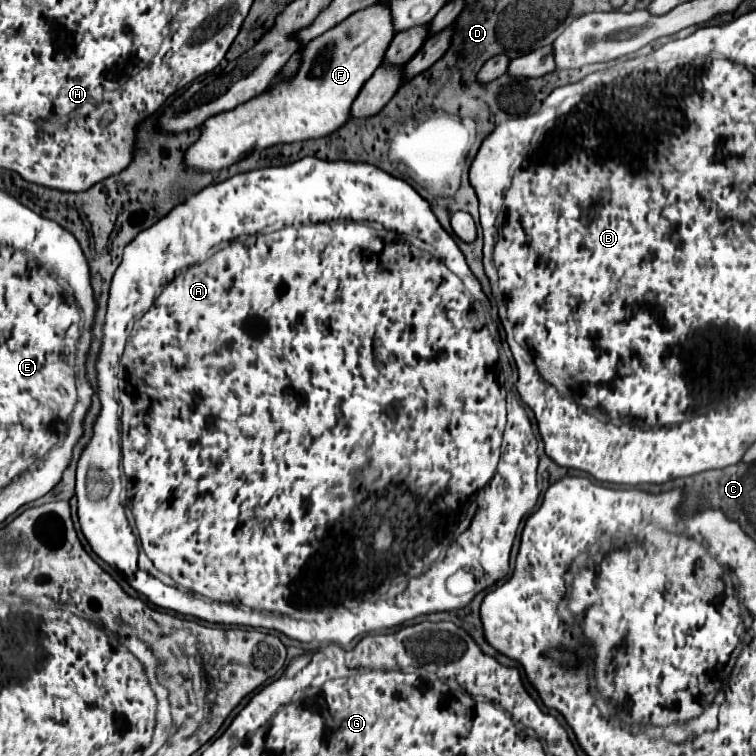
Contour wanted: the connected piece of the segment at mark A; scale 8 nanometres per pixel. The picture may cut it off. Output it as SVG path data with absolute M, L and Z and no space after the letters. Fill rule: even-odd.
M305 157L293 165L283 165L283 167L263 167L259 171L247 171L247 173L241 173L241 175L235 175L223 183L217 183L217 185L209 185L205 187L203 191L195 193L193 197L189 197L185 203L177 205L169 215L165 215L161 221L157 221L155 225L151 225L149 229L141 231L127 247L125 247L125 253L123 253L123 261L119 265L119 269L115 271L115 274L111 281L111 291L109 291L109 305L107 305L107 315L105 315L105 327L103 327L103 345L101 345L101 353L99 353L99 359L97 359L97 379L99 379L99 399L101 399L101 413L95 421L95 427L93 427L93 439L89 441L89 445L85 447L81 459L79 459L79 467L77 467L77 485L75 485L75 497L77 497L77 513L79 513L79 525L81 525L81 531L87 539L87 543L91 545L91 549L105 561L109 563L111 567L119 569L125 573L125 577L129 579L129 585L143 593L153 605L157 607L163 607L163 609L169 609L169 611L175 611L175 613L181 613L181 615L187 615L187 617L197 617L201 621L209 621L209 623L217 623L217 625L245 625L245 627L263 627L263 629L273 629L273 631L281 631L285 633L287 637L291 639L297 639L301 643L309 643L309 641L319 641L319 643L337 643L344 649L351 648L351 641L357 637L357 635L365 635L367 633L373 633L373 631L384 632L387 629L397 627L409 619L415 619L419 615L429 615L429 613L439 613L439 611L453 611L453 609L463 609L473 597L475 593L491 587L493 583L497 583L499 579L503 579L507 573L509 573L510 568L510 553L513 547L513 541L515 541L515 535L517 535L517 527L521 523L521 519L525 515L529 515L537 503L537 497L539 497L539 491L537 491L537 463L539 463L539 457L537 457L537 439L533 435L533 429L531 429L531 421L527 417L525 408L522 402L514 390L514 383L517 380L516 371L505 372L504 370L517 370L515 360L509 349L508 343L506 346L501 344L500 333L498 324L495 321L489 321L493 324L488 324L485 317L477 311L475 301L482 302L486 299L482 287L477 280L477 278L470 271L465 255L459 249L457 243L453 237L441 227L441 223L437 221L437 217L433 215L429 203L409 185L405 183L403 179L397 179L385 171L381 171L379 167L375 165L369 165L369 163L349 163L349 161L321 161L321 159L315 159L315 157ZM353 219L363 219L363 221L379 221L383 225L385 231L391 231L391 235L383 235L379 233L377 229L371 229L369 225L363 225L363 223L357 223ZM413 237L419 239L421 243L433 247L441 259L433 257L429 251L417 247L413 243ZM119 372L119 377L121 377L121 389L125 389L125 395L131 399L131 405L125 405L121 413L121 425L119 425L119 399L117 395L121 394L119 388L119 379L117 377ZM119 459L121 459L121 467L123 467L123 473L125 477L131 481L131 489L129 489L129 497L127 497L127 507L133 511L135 515L135 521L137 521L137 529L141 529L141 547L143 551L147 553L147 557L155 563L155 567L169 575L177 585L165 585L161 583L159 579L151 577L149 573L141 571L138 565L139 557L139 545L137 542L137 537L134 535L133 530L129 527L129 521L125 517L125 507L119 499L119 493L121 493L121 467L119 467ZM477 493L477 513L475 517L471 519L471 525L463 531L467 533L467 539L461 539L463 533L455 535L449 531L445 533L445 525L449 521L449 515L455 515L455 511L459 507L463 507L471 495ZM431 547L445 547L443 551L443 559L435 559L433 563L427 563L427 553L431 551ZM457 569L465 569L465 571L471 571L477 579L477 591L475 593L469 593L469 595L463 595L463 597L453 597L447 589L445 589L445 581L447 577L451 577Z

